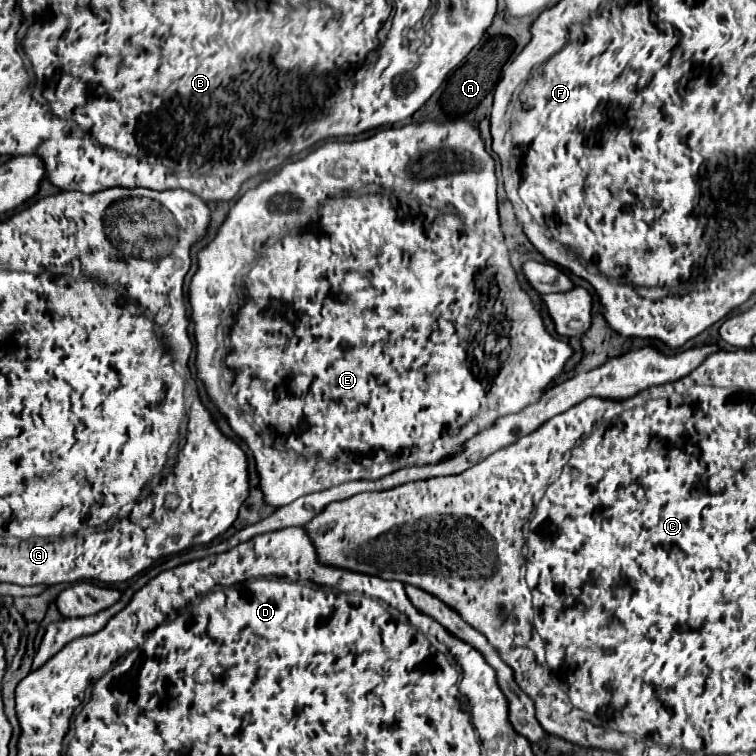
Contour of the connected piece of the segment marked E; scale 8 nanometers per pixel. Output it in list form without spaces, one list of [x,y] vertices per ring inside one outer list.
[[[433,121],[411,123],[397,131],[377,131],[363,141],[323,143],[305,159],[287,163],[275,177],[249,189],[231,207],[217,237],[199,251],[199,271],[191,279],[189,303],[193,311],[197,375],[205,381],[209,397],[229,419],[233,431],[251,449],[265,503],[273,507],[283,507],[303,495],[351,481],[351,473],[355,477],[359,467],[363,467],[359,479],[379,479],[395,469],[425,465],[423,461],[435,463],[449,457],[449,453],[457,453],[465,439],[495,419],[537,401],[545,387],[563,373],[563,365],[573,353],[567,343],[547,333],[539,309],[519,287],[501,235],[495,163],[485,151],[479,131],[469,121],[443,125]]]

